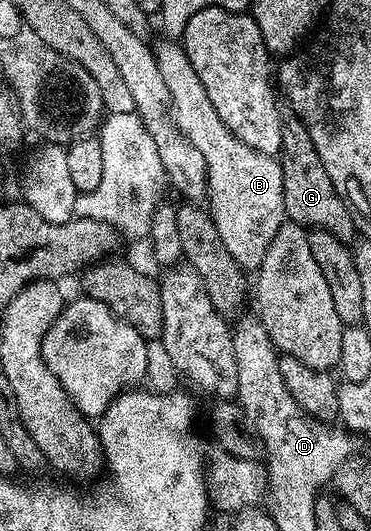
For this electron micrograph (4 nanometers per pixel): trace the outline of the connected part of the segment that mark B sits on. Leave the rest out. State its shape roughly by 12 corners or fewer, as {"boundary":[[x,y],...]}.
{"boundary":[[183,46],[154,47],[207,210],[255,272],[286,221],[280,160],[222,125]]}

